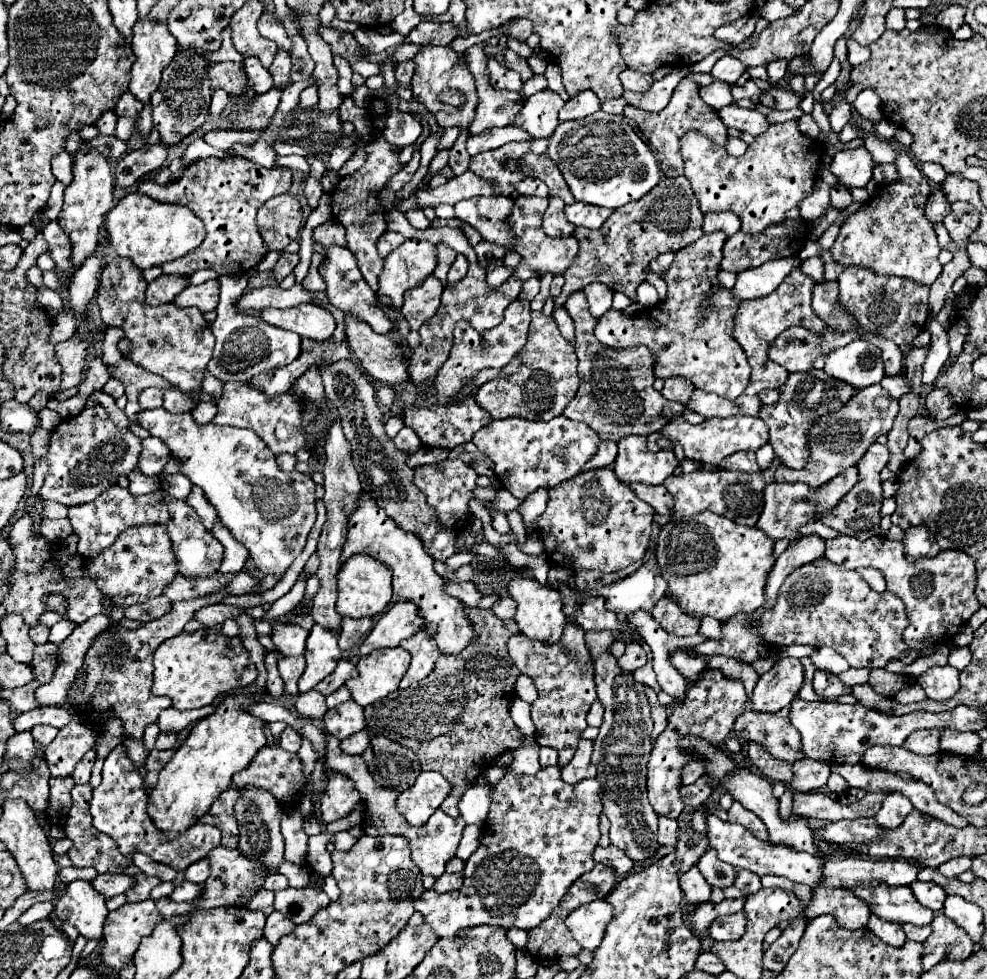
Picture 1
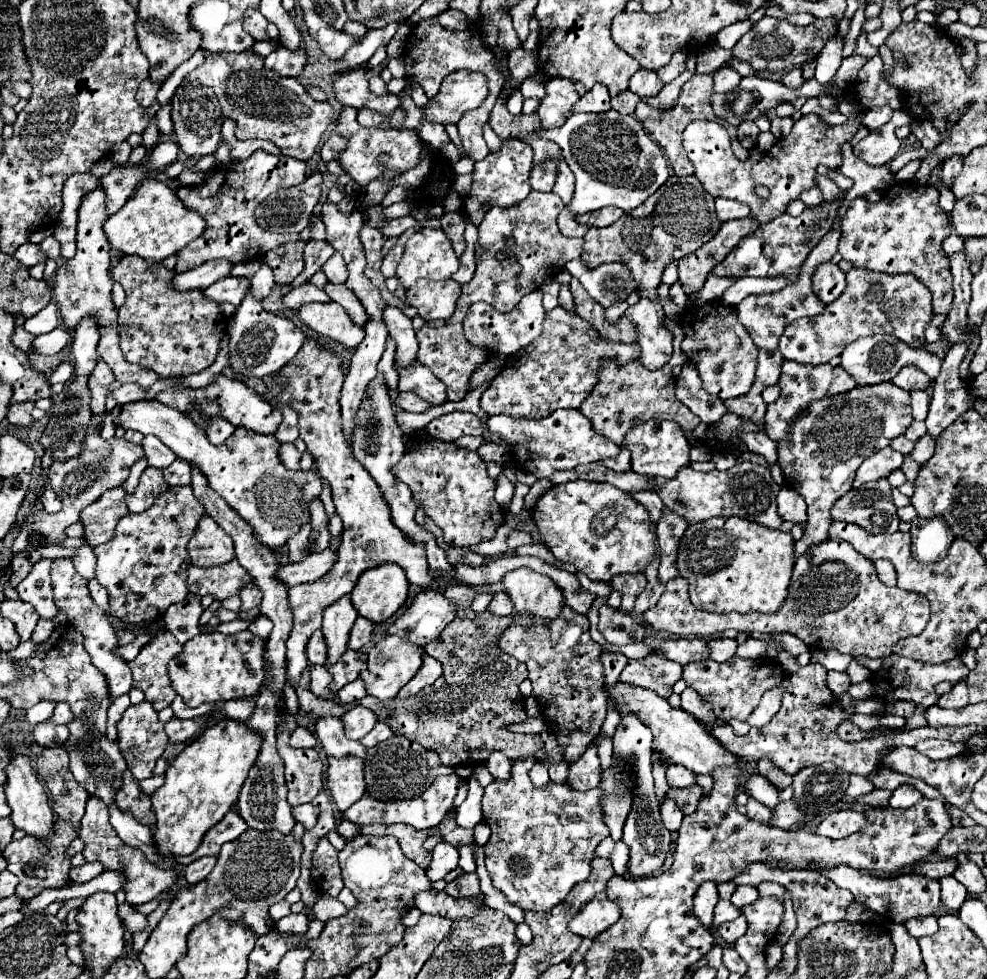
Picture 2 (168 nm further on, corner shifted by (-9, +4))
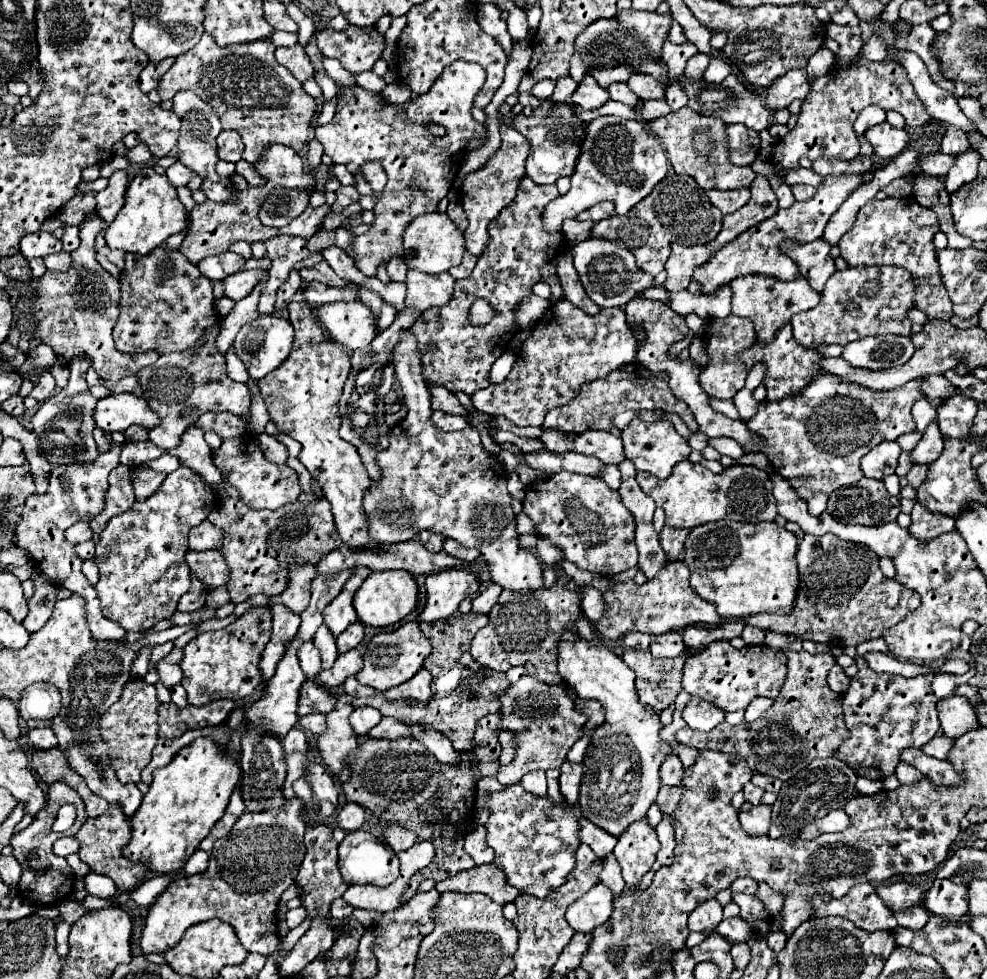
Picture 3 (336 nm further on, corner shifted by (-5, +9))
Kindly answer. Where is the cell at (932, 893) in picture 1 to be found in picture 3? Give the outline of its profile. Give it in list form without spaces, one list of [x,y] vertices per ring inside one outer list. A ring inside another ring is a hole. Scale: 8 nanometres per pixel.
[[[936,878],[932,888],[924,894],[924,906],[936,916],[958,922],[968,914],[968,888]]]

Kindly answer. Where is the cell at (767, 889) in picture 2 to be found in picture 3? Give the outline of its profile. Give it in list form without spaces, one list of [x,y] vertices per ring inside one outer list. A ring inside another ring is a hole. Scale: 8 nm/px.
[[[760,884],[758,890],[756,890],[756,896],[762,900],[762,904],[770,912],[770,916],[776,916],[782,910],[784,896],[782,894],[776,894],[768,884]]]

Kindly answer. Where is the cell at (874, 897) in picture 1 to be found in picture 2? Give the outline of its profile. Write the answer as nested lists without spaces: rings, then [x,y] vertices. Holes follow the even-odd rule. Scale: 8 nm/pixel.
[[[836,865],[834,869],[818,869],[818,875],[834,881],[838,887],[848,889],[856,901],[866,905],[878,915],[890,917],[894,923],[906,923],[912,917],[922,917],[922,915],[934,915],[940,907],[940,885],[934,879],[922,877],[922,875],[898,875],[898,877],[874,877],[870,873],[854,871],[846,865]]]

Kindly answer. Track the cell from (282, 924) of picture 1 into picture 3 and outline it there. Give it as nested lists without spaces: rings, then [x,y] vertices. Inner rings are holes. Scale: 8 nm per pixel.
[[[300,906],[300,908],[294,908],[294,910],[288,910],[286,914],[286,924],[288,928],[296,928],[298,924],[302,924],[306,918],[306,910]]]

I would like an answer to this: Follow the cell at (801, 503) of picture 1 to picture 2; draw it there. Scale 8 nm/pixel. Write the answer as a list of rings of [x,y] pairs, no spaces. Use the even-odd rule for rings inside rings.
[[[892,447],[880,449],[878,453],[874,453],[872,457],[868,457],[856,471],[854,477],[854,489],[868,483],[868,481],[878,481],[882,477],[888,477],[888,473],[892,473],[894,469],[898,469],[902,465],[902,453],[894,451]]]

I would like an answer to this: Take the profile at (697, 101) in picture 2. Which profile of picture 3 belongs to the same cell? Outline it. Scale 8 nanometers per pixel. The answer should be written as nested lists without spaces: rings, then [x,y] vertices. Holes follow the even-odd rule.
[[[682,108],[682,110],[676,110],[676,112],[670,112],[668,116],[664,118],[658,118],[658,120],[652,120],[650,122],[650,130],[656,138],[660,138],[660,142],[664,144],[666,148],[666,154],[672,162],[672,168],[676,170],[676,174],[688,174],[692,176],[698,186],[702,190],[712,190],[712,188],[718,188],[718,190],[734,190],[734,188],[746,188],[752,184],[752,180],[756,178],[754,170],[752,168],[742,168],[742,166],[734,166],[728,162],[726,158],[726,152],[728,152],[728,142],[726,142],[726,124],[714,116],[702,116],[690,108]],[[696,130],[704,130],[704,132],[710,132],[710,136],[714,138],[714,152],[710,152],[710,156],[702,156],[698,152],[694,152],[694,142],[692,142],[692,134]]]

